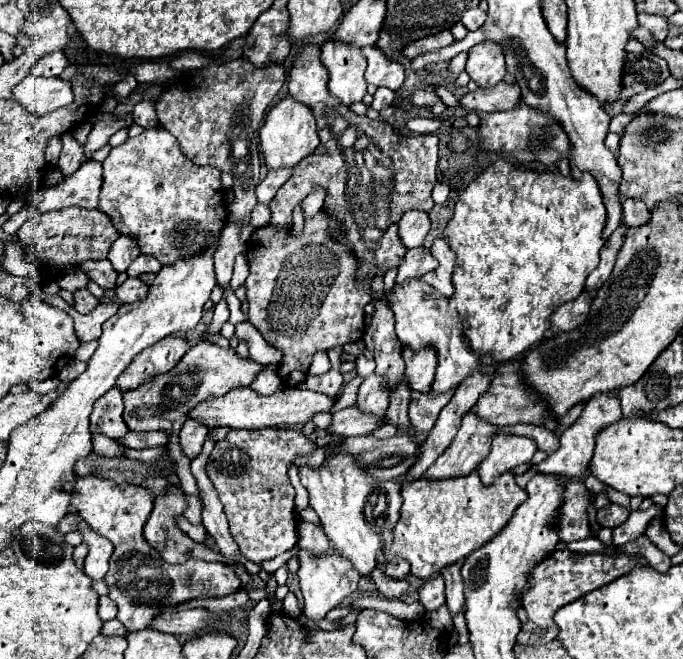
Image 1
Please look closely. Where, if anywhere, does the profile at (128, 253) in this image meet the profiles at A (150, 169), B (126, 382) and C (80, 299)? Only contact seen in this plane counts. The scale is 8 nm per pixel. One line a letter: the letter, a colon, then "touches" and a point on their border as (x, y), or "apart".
A: touches (133, 238)
B: apart
C: apart

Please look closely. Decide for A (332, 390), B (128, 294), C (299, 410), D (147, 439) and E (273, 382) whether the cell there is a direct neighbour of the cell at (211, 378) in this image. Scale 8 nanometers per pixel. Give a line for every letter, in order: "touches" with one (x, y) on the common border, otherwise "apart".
A: apart
B: apart
C: touches (217, 396)
D: touches (155, 430)
E: touches (256, 376)

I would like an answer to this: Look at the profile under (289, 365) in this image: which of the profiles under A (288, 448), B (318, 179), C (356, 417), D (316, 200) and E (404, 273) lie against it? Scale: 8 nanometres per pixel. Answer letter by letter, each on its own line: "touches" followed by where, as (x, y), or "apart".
A: apart
B: touches (346, 246)
C: apart
D: touches (314, 215)
E: apart

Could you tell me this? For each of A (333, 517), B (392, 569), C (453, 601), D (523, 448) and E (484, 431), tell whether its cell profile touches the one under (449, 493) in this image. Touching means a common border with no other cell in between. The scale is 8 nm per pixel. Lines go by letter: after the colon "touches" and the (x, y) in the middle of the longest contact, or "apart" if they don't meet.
A: touches (397, 520)
B: touches (404, 559)
C: touches (448, 565)
D: touches (493, 482)
E: touches (448, 479)

